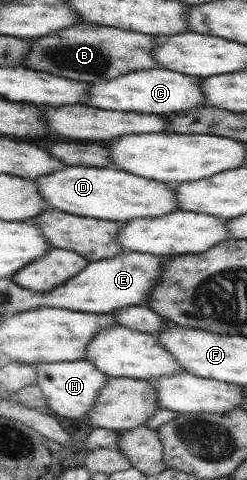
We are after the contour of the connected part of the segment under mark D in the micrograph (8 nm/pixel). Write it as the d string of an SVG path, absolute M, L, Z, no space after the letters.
M66 165L51 175L39 177L35 182L53 209L73 216L122 224L131 219L155 218L179 210L178 193L172 189L172 185L147 180L146 177L135 176L134 173L123 172L112 166Z

